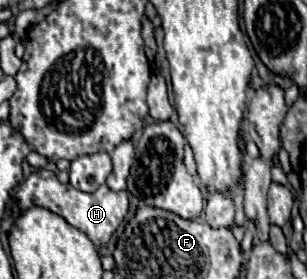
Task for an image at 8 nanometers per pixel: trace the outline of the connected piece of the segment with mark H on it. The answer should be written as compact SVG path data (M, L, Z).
M36 170L36 172L32 172L26 178L26 182L20 186L16 198L18 198L20 210L26 210L30 206L42 206L42 208L52 210L54 214L60 214L68 224L72 224L74 228L82 230L94 242L94 246L108 244L108 240L114 234L114 230L126 218L128 206L130 206L128 204L130 194L126 190L112 192L104 184L94 194L80 192L74 186L70 186L70 184L60 184L60 180L56 178L56 174L50 172L50 170Z

